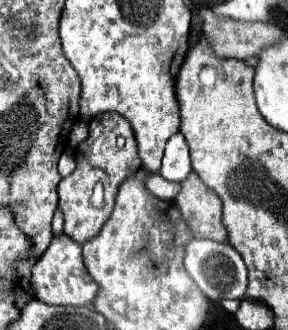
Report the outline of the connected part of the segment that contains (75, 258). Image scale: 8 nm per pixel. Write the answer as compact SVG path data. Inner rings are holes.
M62 234L60 238L52 238L52 244L44 252L44 256L32 266L32 290L36 292L36 300L44 304L60 304L60 306L92 306L98 296L98 284L88 274L82 262L82 248Z

